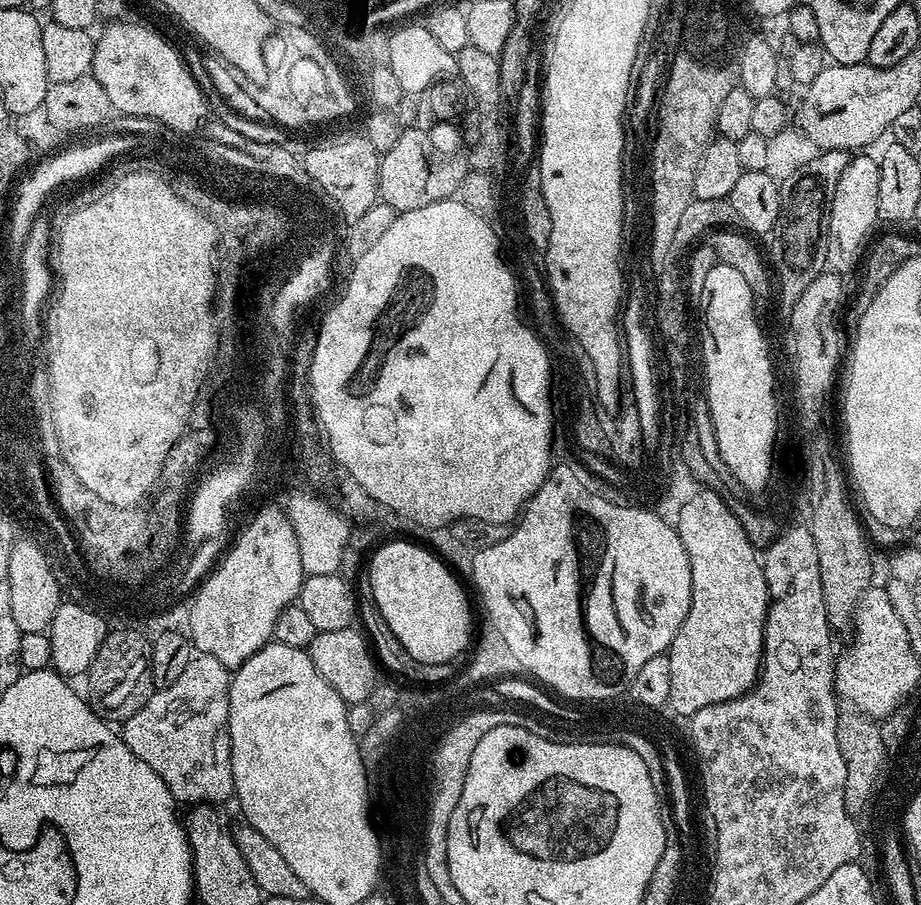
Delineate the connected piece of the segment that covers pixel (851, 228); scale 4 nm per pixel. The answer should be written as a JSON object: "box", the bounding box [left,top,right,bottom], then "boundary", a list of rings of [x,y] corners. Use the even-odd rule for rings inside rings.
{"box":[826,154,880,274],"boundary":[[[856,154],[849,159],[846,170],[842,170],[842,178],[838,178],[838,186],[834,190],[834,202],[830,206],[830,222],[826,234],[827,267],[837,274],[852,272],[861,267],[866,256],[866,249],[873,239],[872,227],[878,224],[878,178],[880,165],[877,157]]]}

